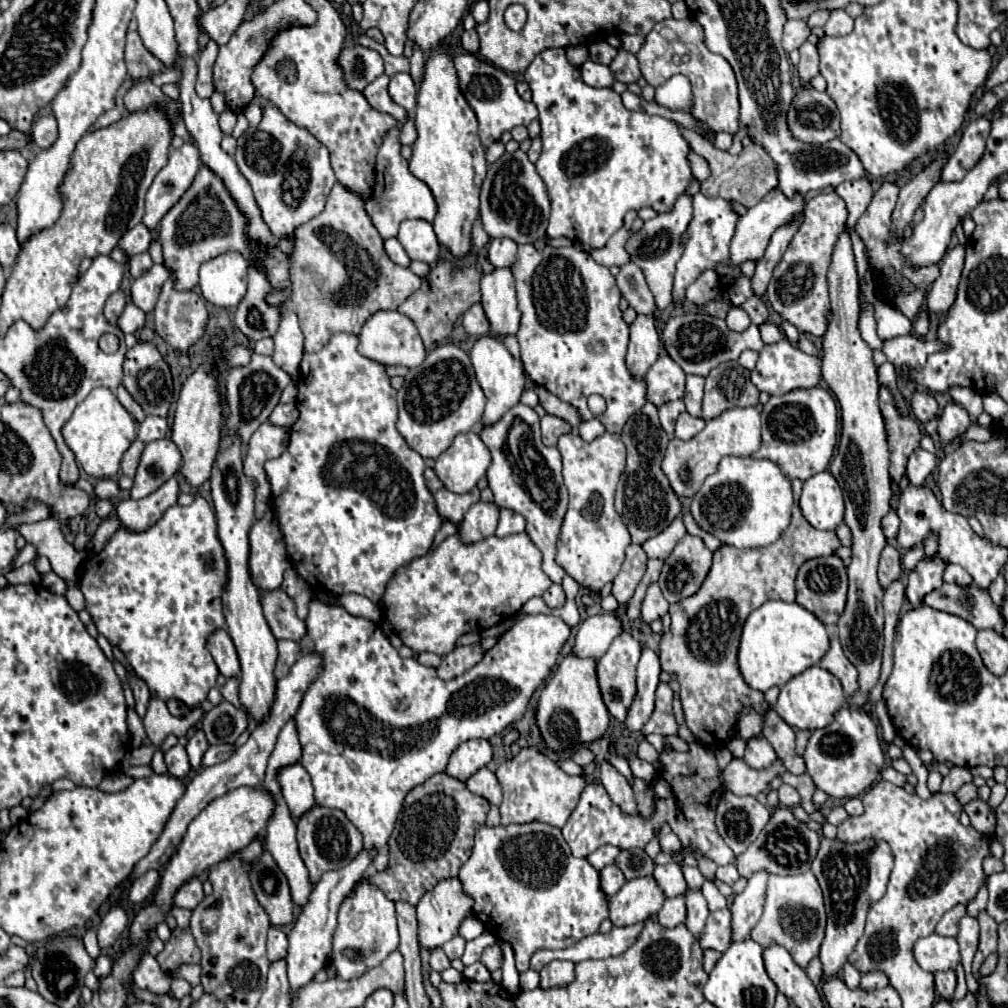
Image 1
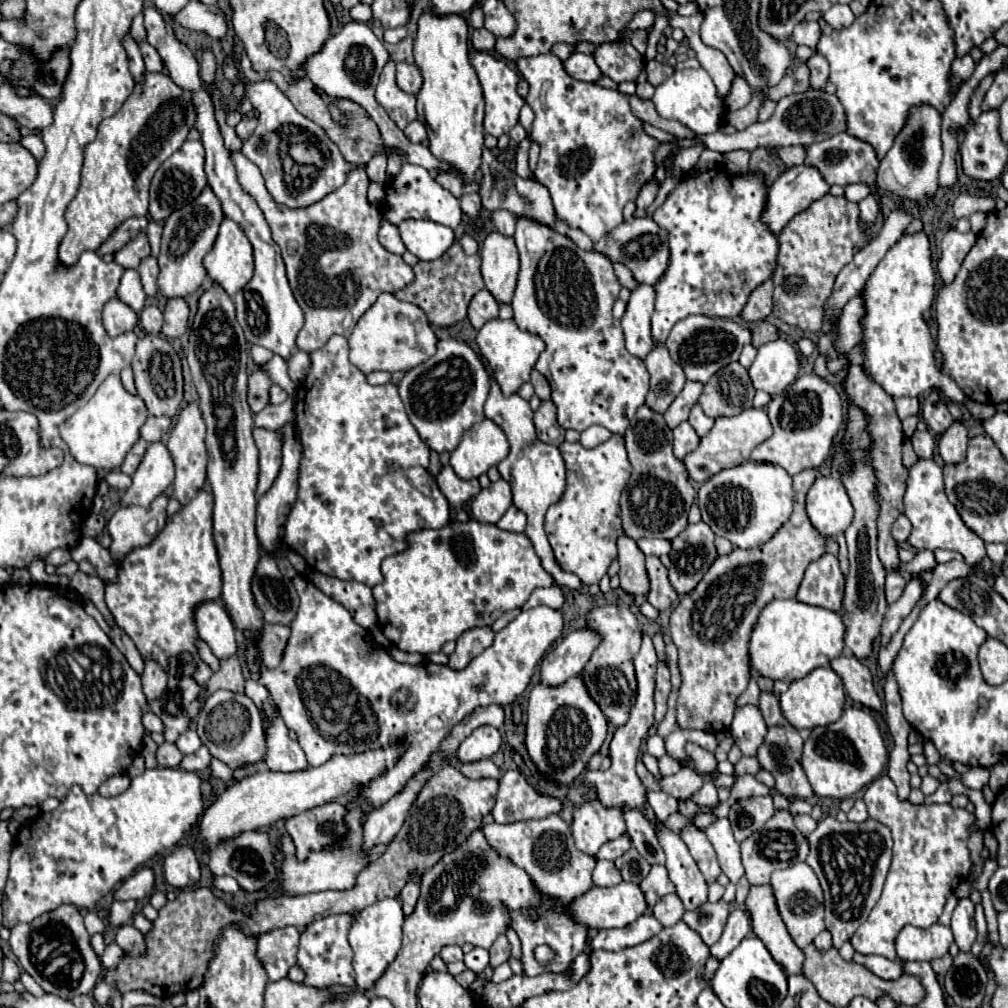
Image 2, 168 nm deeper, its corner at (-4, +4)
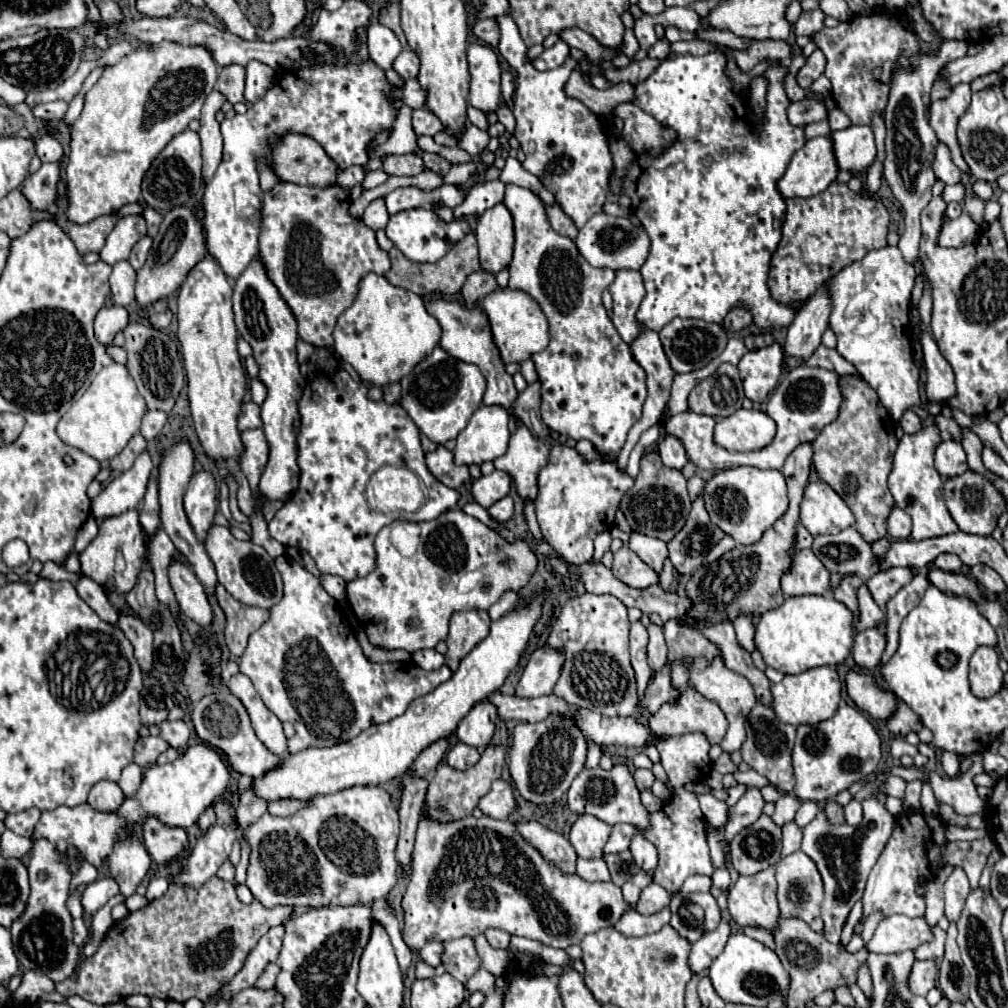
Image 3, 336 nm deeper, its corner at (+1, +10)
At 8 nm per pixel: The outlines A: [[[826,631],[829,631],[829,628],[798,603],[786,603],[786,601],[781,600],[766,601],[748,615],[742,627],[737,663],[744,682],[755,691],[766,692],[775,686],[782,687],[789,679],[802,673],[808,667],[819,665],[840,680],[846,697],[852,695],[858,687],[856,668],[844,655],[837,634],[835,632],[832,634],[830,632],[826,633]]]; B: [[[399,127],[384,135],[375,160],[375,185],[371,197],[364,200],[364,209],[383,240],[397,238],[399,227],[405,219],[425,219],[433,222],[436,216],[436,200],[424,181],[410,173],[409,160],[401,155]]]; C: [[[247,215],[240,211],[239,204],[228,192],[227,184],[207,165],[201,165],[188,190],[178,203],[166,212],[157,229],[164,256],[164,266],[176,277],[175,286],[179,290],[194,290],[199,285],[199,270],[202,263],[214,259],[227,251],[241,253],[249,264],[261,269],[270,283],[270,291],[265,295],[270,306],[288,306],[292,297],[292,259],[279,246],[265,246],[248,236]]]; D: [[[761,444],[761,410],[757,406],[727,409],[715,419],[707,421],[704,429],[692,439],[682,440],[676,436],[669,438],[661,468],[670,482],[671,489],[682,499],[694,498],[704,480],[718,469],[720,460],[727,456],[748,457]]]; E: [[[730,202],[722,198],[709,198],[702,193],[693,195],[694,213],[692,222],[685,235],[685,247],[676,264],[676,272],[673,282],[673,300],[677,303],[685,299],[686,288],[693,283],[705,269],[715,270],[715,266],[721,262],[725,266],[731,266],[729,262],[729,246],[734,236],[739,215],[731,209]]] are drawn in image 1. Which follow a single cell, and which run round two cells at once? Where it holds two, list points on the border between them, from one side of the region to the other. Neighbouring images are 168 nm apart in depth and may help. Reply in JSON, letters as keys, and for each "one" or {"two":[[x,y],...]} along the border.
{"A":{"two":[[830,633],[828,636],[828,647],[821,657],[819,664]]},"B":"one","C":"one","D":"one","E":"one"}

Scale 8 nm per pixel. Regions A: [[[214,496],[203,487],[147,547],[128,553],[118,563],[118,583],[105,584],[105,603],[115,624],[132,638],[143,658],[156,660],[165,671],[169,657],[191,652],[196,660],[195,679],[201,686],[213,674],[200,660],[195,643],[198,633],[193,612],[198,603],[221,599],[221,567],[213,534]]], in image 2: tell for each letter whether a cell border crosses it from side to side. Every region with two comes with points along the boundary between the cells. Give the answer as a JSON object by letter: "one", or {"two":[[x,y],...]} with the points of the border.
{"A":"one"}

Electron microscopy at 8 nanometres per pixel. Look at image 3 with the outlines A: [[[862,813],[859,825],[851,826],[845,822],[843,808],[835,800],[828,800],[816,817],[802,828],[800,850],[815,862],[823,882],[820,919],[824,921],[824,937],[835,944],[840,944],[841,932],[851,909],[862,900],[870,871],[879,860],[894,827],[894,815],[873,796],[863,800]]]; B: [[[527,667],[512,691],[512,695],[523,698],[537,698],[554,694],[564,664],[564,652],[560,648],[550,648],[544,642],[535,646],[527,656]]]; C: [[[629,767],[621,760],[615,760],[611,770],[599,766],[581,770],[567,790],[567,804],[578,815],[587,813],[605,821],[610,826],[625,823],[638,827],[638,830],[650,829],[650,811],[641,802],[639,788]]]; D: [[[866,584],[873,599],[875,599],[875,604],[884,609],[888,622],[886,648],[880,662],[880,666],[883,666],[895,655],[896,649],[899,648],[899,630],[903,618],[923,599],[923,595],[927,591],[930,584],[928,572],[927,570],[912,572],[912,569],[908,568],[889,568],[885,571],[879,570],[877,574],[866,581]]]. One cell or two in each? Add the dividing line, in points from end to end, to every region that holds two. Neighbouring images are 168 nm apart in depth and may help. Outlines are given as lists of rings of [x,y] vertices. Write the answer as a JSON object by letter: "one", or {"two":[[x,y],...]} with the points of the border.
{"A":{"two":[[821,808],[833,823],[844,822]]},"B":"one","C":"one","D":{"two":[[914,572],[910,580],[886,603],[884,609]]}}

